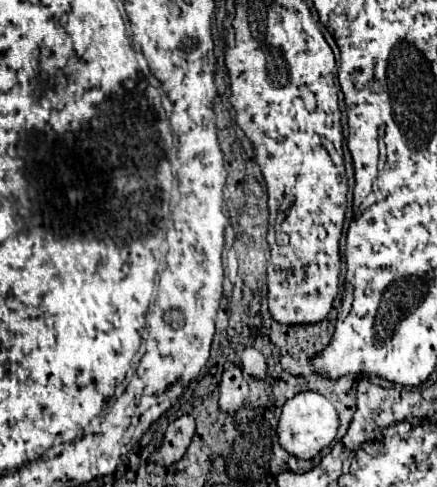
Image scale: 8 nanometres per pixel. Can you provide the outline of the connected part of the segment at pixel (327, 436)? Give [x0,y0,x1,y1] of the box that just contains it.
[279,393,339,459]

